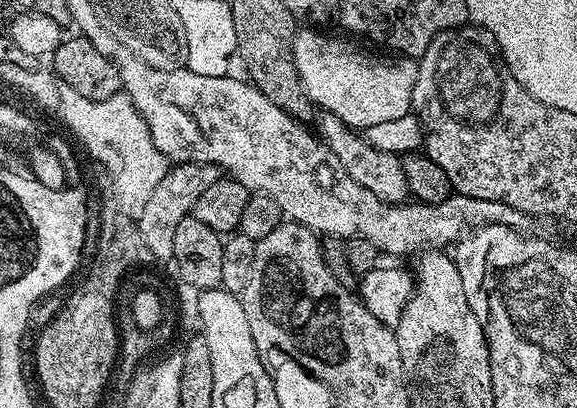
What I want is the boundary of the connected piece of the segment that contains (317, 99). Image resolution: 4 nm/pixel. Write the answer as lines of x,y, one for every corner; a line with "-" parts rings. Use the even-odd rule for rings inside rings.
301,28
293,36
295,68
305,95
314,107
339,116
347,126
361,132
371,124
399,120
399,116
410,113
417,79
417,62
414,59
404,56
380,58
377,54
368,54
363,47
356,46
361,44
348,37
336,33
320,34
317,30
320,29

